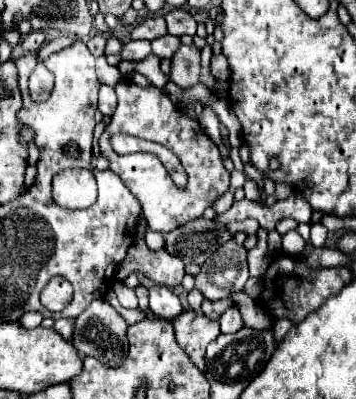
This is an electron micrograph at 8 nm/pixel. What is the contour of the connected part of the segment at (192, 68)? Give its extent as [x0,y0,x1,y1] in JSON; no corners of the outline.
[169,45,199,89]

